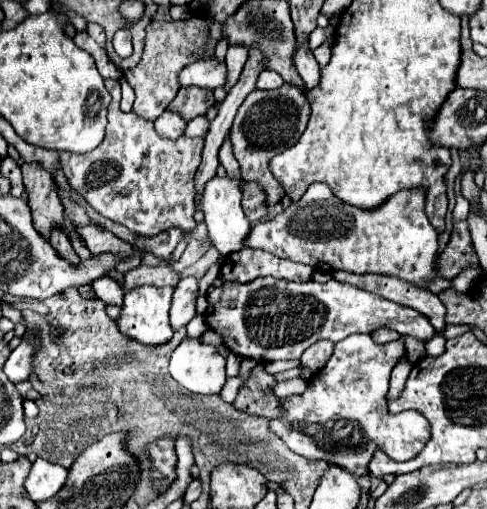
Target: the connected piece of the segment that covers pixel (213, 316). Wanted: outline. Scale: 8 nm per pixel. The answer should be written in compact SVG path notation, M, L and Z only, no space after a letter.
M258 277L250 283L224 283L208 293L208 311L204 317L208 327L224 337L224 343L232 353L252 357L260 363L300 359L304 349L320 337L336 343L352 333L372 333L380 327L390 327L400 335L414 335L422 341L434 337L434 327L428 317L416 309L392 303L336 279L326 283L296 283Z

